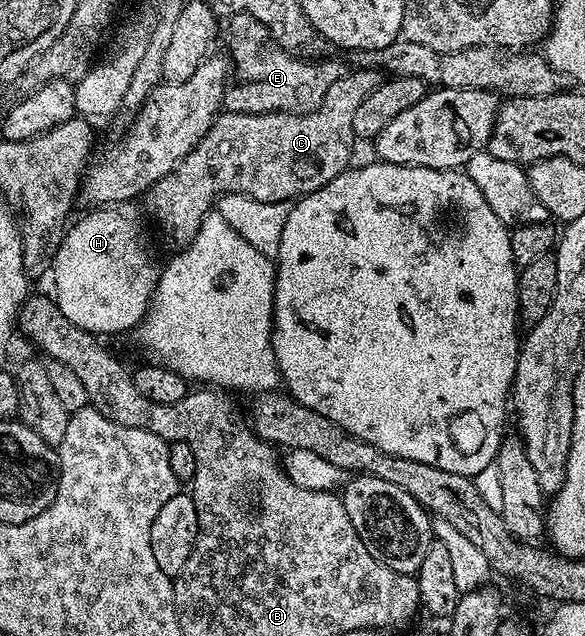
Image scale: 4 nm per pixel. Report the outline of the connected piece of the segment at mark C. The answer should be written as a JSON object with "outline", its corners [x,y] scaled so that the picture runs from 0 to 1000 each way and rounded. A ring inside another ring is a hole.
{"outline":[[[600,107],[583,126],[576,126],[576,132],[562,137],[552,160],[525,179],[489,179],[479,173],[458,179],[388,173],[369,179],[354,212],[280,280],[263,286],[248,300],[250,341],[256,347],[260,343],[301,381],[301,388],[311,390],[321,381],[332,381],[344,358],[344,346],[352,336],[362,335],[364,325],[383,307],[415,305],[436,316],[496,319],[562,289],[562,283],[602,259],[600,228],[610,223],[603,208],[603,176],[610,176],[617,157],[624,157],[631,145],[648,137],[650,127],[646,110]]]}

